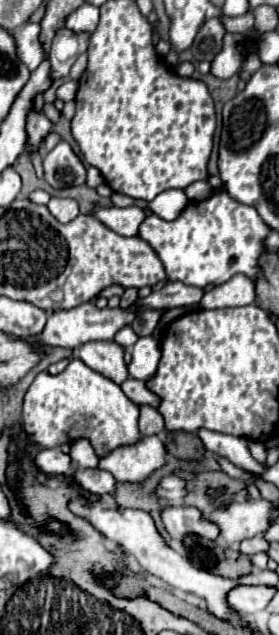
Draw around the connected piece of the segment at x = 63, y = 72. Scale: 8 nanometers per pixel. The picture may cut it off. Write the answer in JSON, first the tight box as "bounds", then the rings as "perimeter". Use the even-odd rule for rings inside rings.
{"bounds":[49,28,89,80],"perimeter":[[[67,28],[57,32],[57,36],[53,38],[53,44],[51,44],[51,52],[49,52],[53,80],[69,76],[69,70],[71,70],[75,58],[87,50],[87,42],[89,42],[89,34],[73,34]]]}

